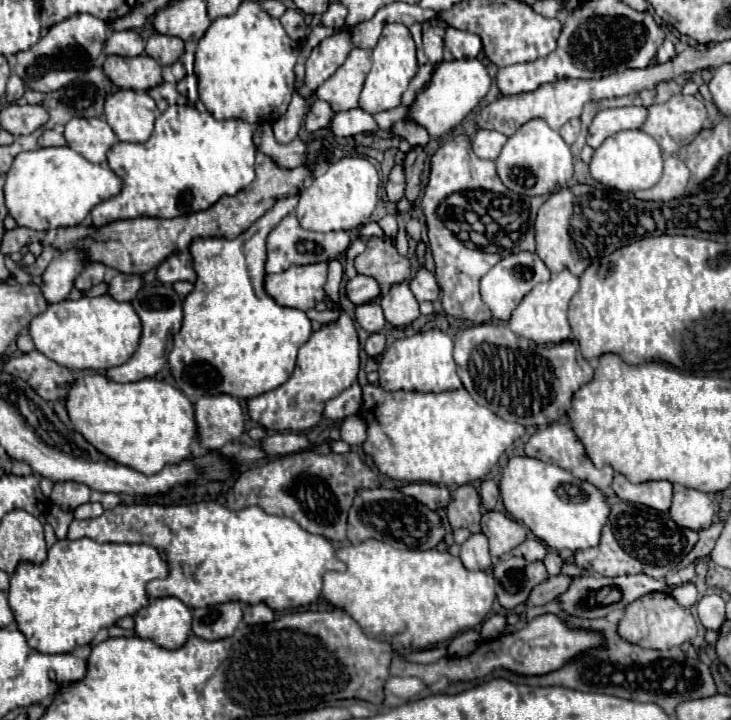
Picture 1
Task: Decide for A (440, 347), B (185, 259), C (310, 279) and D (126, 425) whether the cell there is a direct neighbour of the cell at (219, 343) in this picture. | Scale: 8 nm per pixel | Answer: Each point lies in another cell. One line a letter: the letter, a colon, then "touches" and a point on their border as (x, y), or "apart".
A: apart
B: touches (193, 266)
C: touches (275, 300)
D: touches (183, 393)

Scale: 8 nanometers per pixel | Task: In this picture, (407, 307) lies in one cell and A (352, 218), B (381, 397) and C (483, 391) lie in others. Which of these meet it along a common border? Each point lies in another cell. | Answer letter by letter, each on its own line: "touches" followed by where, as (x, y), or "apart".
A: apart
B: apart
C: apart

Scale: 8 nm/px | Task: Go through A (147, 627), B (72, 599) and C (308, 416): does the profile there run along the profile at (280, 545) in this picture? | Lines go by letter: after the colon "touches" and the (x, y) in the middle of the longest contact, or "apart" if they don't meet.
A: touches (173, 596)
B: touches (132, 543)
C: apart

